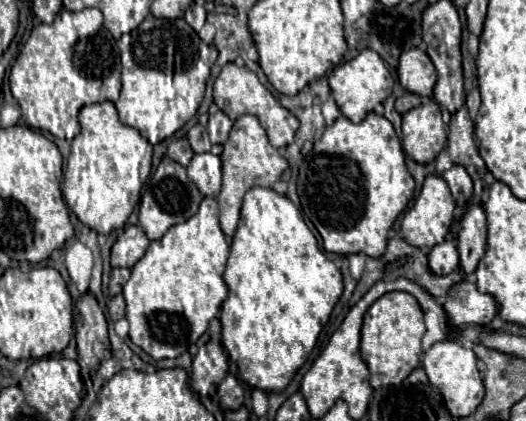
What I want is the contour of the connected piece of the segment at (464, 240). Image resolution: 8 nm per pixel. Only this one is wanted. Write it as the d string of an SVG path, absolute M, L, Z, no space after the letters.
M470 204L458 224L458 252L460 266L466 274L476 270L478 260L486 248L486 212L480 204Z

